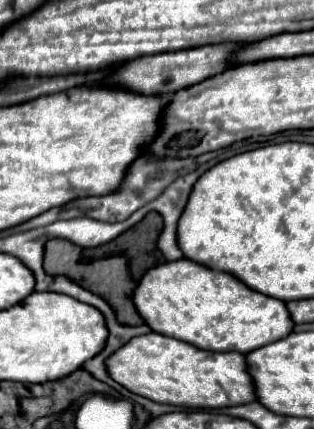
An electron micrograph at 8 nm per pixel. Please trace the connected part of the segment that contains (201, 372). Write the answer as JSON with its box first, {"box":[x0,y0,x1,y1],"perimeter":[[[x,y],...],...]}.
{"box":[105,332,255,408],"perimeter":[[[149,332],[131,338],[105,360],[109,376],[133,394],[187,408],[227,408],[255,400],[253,382],[239,352],[207,352],[187,342]]]}

